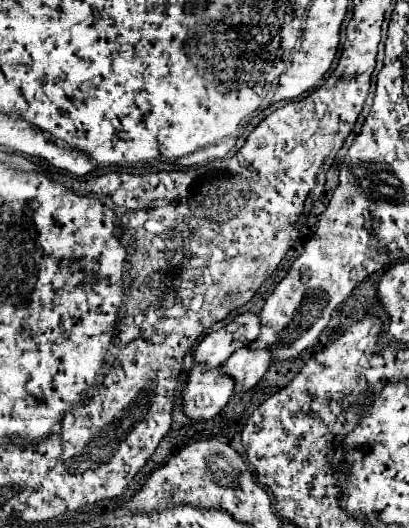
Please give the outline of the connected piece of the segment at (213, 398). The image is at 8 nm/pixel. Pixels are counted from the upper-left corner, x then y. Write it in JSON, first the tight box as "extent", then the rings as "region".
{"extent":[181,364,233,421],"region":[[[183,364],[181,375],[187,375],[187,387],[183,389],[185,415],[193,421],[205,421],[217,415],[233,395],[233,385],[219,369],[203,371],[203,365]]]}

